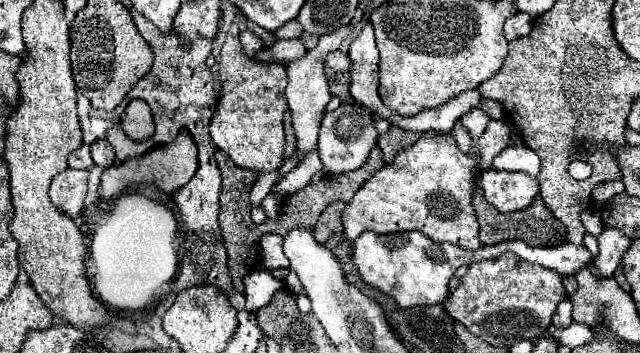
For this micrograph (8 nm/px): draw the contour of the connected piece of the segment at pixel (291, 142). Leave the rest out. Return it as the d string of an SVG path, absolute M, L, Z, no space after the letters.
M291 111L285 113L285 135L287 135L287 143L285 143L285 159L291 157L295 153L295 145L297 145L297 139L295 139L295 131L293 131L293 123L291 123Z

